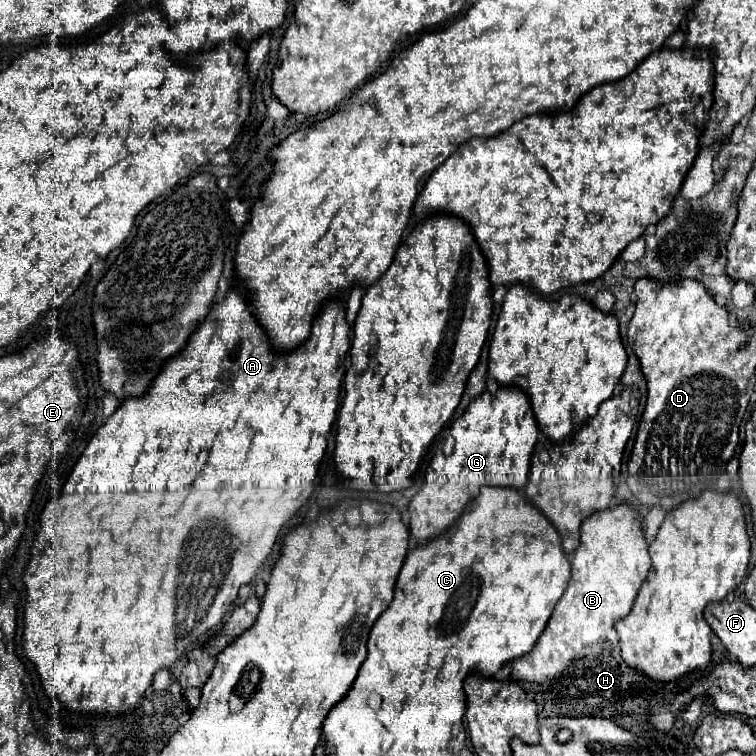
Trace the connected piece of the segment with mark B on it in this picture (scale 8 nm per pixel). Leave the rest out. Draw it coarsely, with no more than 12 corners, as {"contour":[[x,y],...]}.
{"contour":[[628,504],[582,522],[570,584],[512,678],[594,654],[650,572]]}

